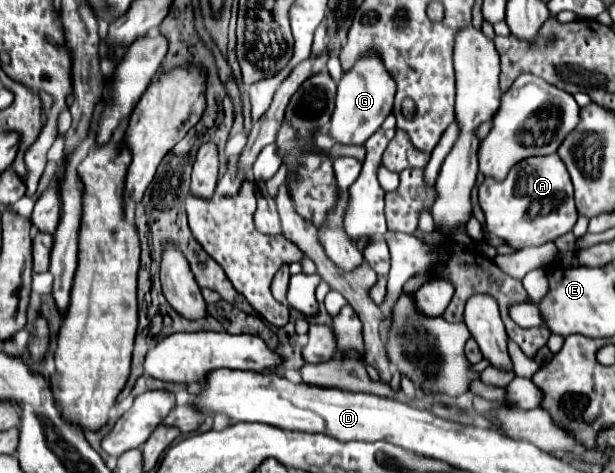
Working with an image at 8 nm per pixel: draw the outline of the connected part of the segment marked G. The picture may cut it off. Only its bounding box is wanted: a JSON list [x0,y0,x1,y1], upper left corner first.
[330,55,394,145]

